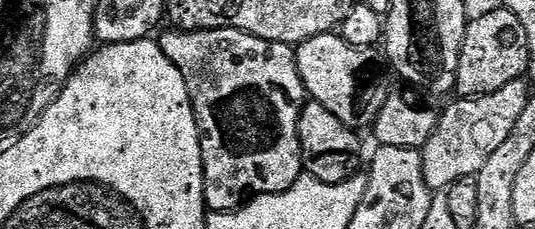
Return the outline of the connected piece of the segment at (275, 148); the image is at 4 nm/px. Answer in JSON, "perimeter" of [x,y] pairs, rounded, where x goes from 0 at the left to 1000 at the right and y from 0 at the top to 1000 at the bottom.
{"perimeter":[[[445,122],[314,135],[297,157],[297,188],[305,236],[312,236],[335,323],[342,323],[342,358],[350,358],[350,410],[376,590],[385,913],[391,926],[436,926],[467,847],[538,830],[566,764],[559,515],[574,450],[574,406],[559,323],[553,223],[529,183],[507,183]]]}

